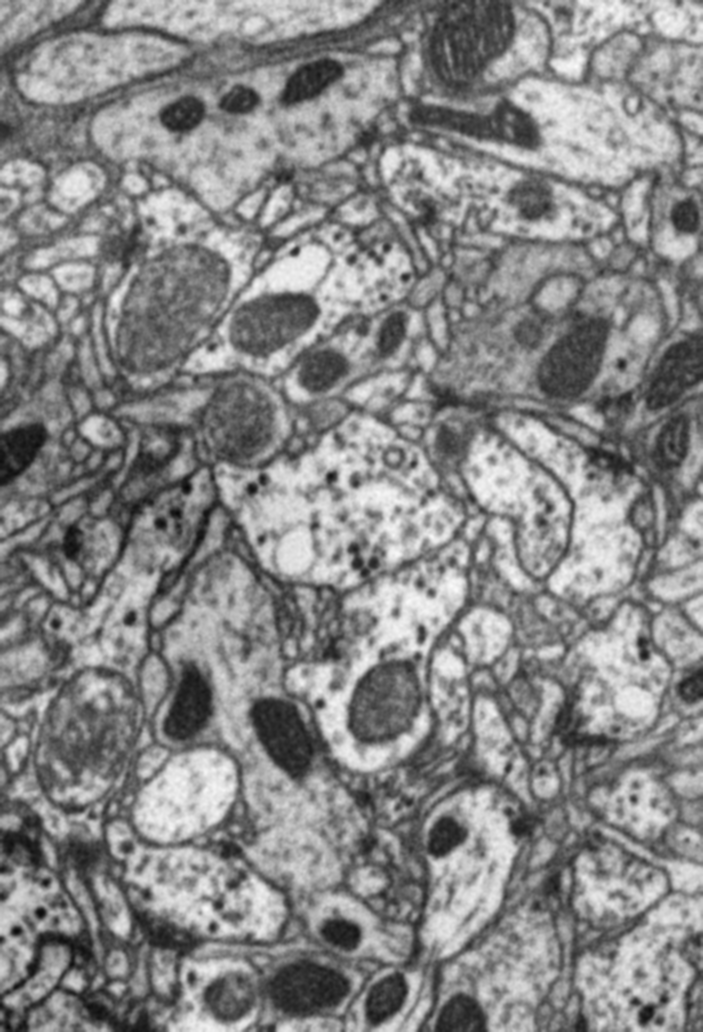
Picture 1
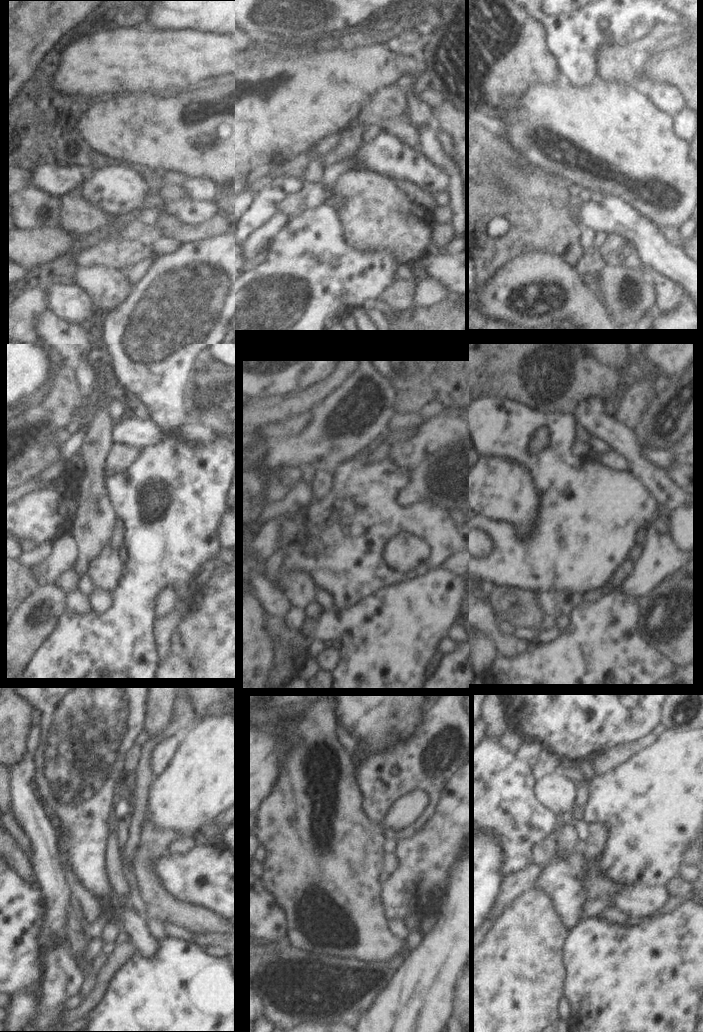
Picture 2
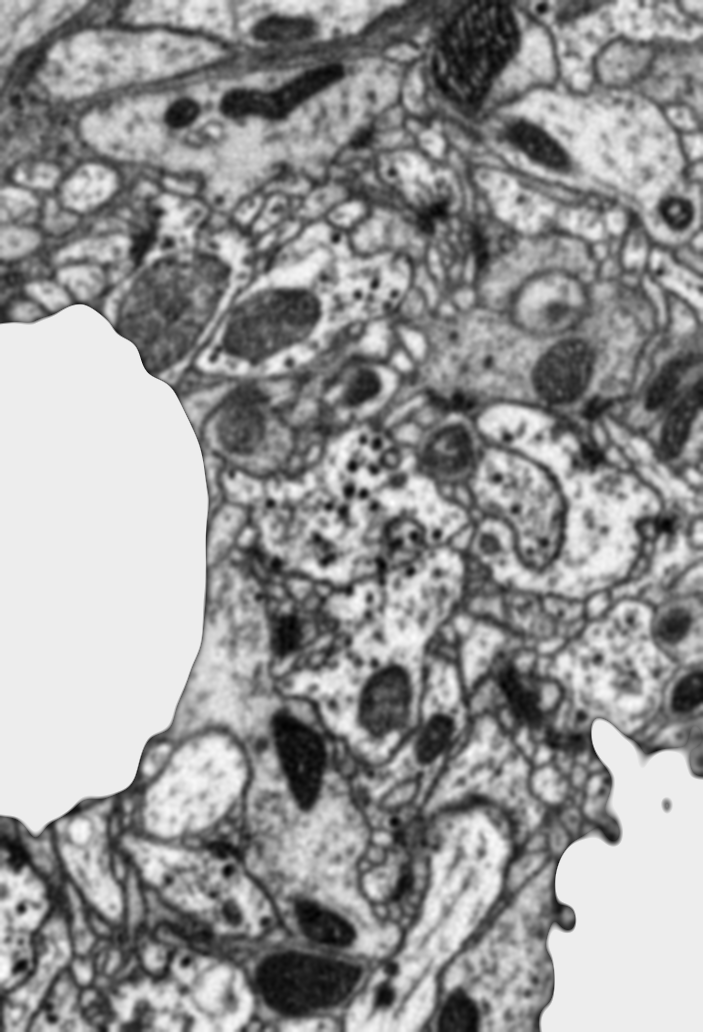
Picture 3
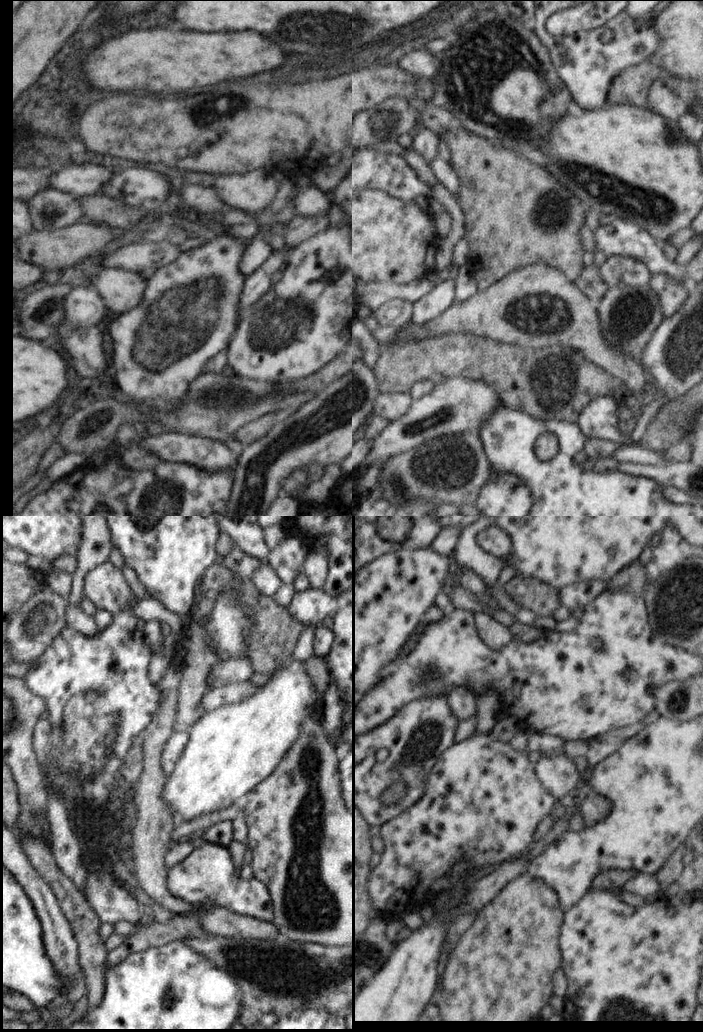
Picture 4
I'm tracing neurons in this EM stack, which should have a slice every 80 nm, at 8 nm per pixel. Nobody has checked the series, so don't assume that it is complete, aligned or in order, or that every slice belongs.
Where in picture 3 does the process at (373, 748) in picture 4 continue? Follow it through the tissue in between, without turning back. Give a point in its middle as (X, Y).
(445, 711)

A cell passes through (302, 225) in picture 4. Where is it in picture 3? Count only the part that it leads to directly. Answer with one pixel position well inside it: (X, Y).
(323, 198)

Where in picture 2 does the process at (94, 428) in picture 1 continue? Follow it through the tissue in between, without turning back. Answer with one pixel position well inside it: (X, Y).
(140, 434)

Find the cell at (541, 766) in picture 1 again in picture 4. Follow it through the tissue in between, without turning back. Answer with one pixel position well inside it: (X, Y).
(558, 774)

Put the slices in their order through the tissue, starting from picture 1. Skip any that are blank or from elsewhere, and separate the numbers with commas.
1, 3, 2, 4

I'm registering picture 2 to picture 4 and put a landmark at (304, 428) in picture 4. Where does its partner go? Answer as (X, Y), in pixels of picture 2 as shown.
(299, 443)

